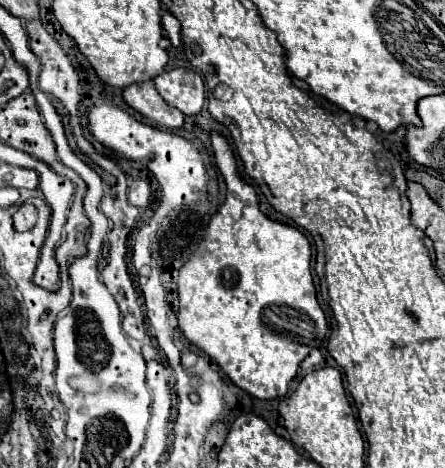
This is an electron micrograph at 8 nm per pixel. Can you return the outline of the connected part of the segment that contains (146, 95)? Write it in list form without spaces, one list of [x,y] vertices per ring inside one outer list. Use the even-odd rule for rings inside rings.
[[[153,79],[149,81],[139,81],[135,85],[129,85],[123,89],[123,101],[133,107],[135,111],[139,111],[143,117],[165,125],[169,129],[181,127],[183,125],[183,113],[175,111],[173,107],[169,107],[167,103],[163,103],[161,95],[155,89]]]

